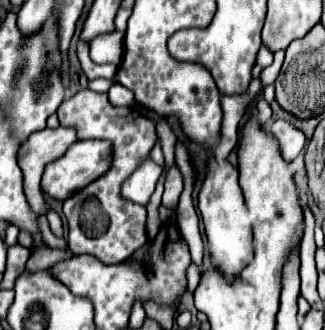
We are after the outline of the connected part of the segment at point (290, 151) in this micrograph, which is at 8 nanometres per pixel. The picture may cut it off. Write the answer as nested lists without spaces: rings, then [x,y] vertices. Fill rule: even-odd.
[[[277,119],[271,125],[271,133],[275,133],[275,139],[279,141],[279,151],[283,159],[287,159],[287,163],[295,161],[295,157],[299,157],[299,153],[303,151],[305,135],[289,121],[283,121],[283,119]]]

